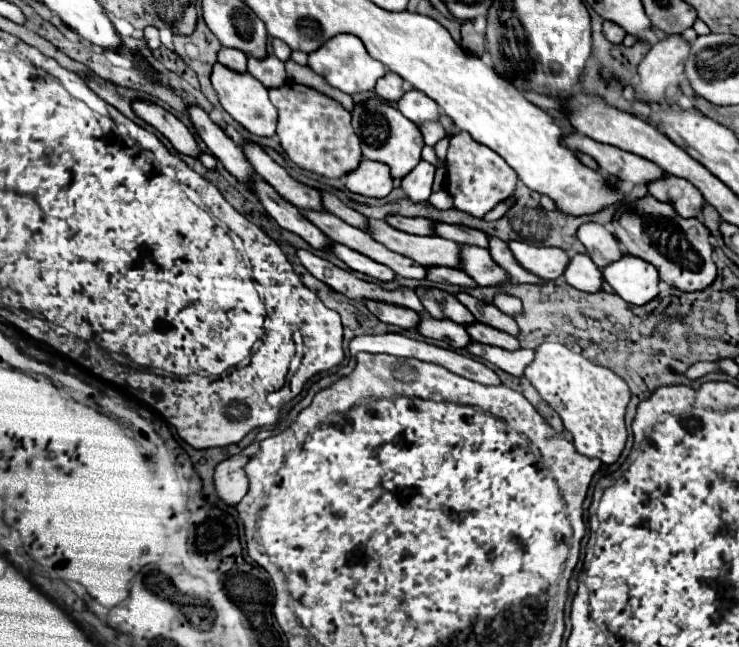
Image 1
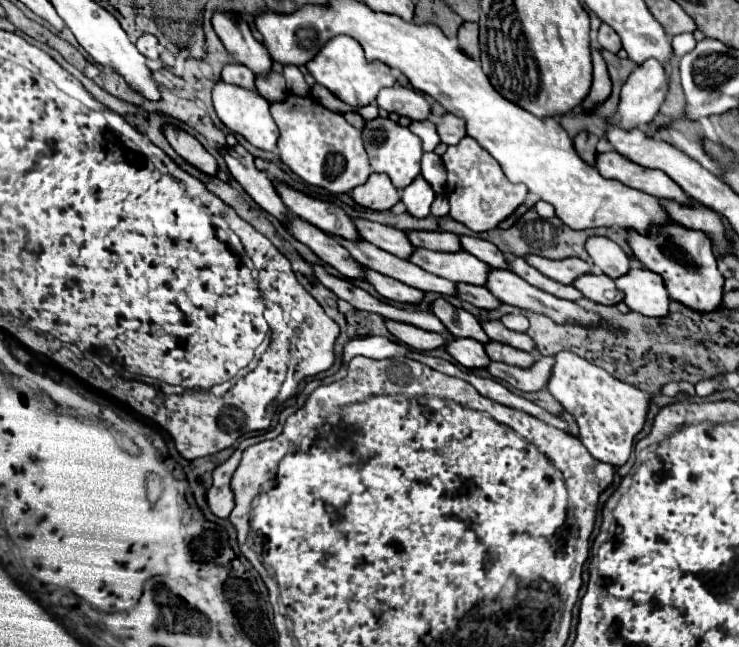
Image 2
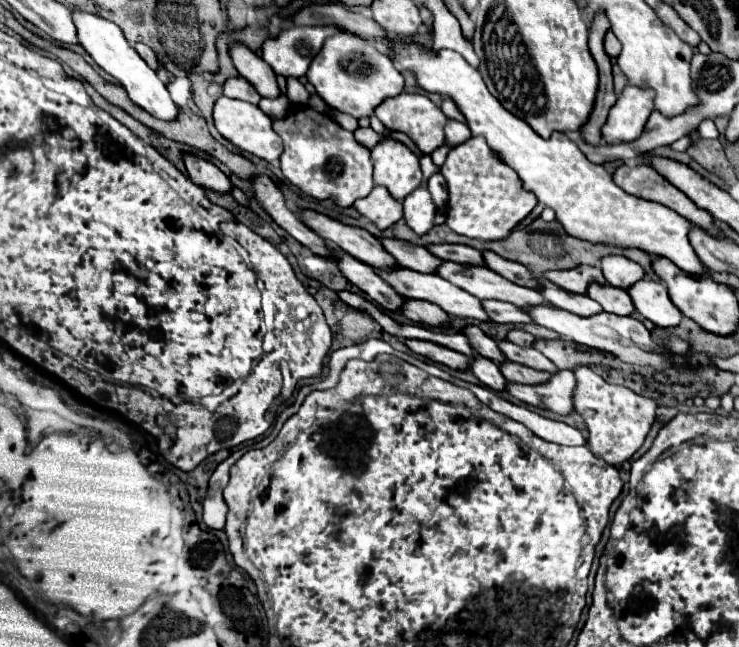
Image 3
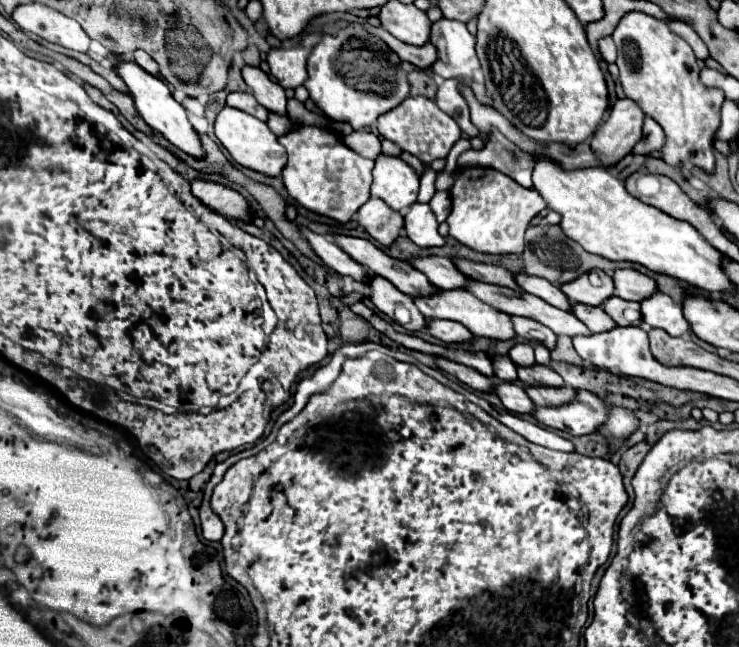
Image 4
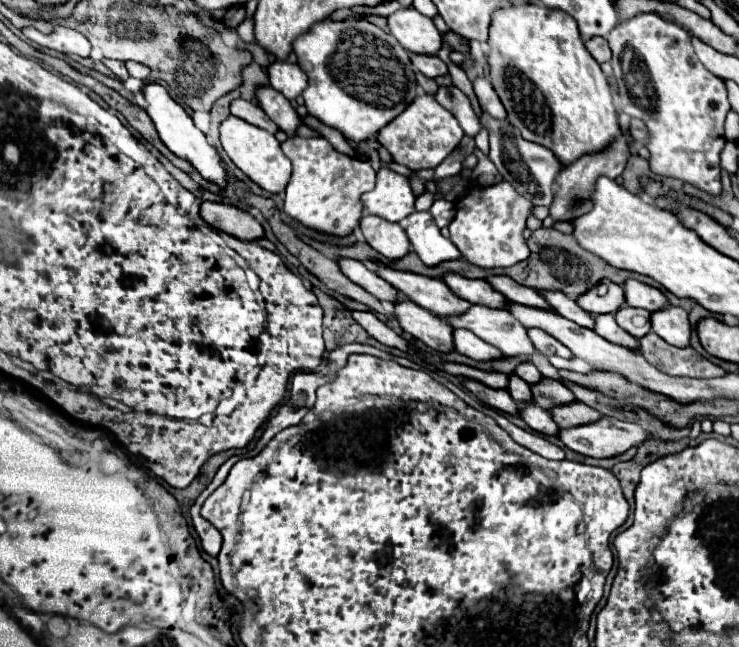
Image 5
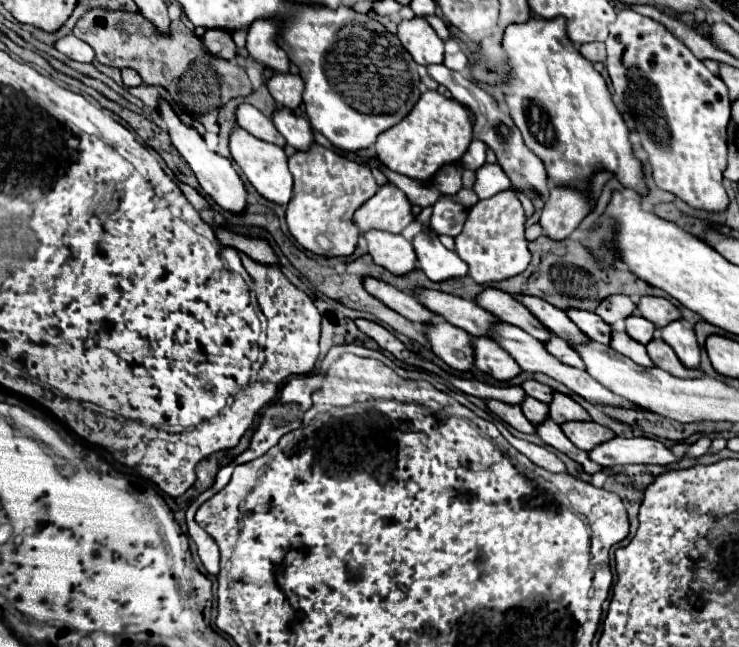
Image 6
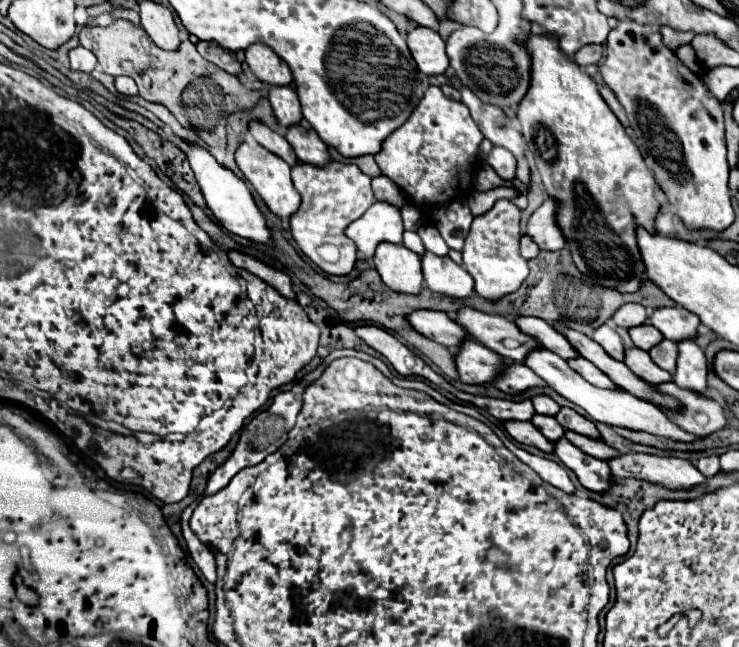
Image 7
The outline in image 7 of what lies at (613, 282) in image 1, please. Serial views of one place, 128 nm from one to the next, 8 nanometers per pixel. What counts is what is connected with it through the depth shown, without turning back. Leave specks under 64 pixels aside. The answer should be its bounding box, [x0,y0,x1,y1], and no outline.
[674,340,708,394]

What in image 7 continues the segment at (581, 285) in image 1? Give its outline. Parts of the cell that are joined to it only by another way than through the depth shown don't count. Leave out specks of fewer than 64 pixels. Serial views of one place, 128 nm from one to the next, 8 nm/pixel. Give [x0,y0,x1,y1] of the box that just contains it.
[630,324,664,352]

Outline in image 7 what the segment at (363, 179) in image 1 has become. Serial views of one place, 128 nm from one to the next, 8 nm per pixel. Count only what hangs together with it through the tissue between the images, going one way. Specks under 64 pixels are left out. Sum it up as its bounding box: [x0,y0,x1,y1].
[374,242,424,294]

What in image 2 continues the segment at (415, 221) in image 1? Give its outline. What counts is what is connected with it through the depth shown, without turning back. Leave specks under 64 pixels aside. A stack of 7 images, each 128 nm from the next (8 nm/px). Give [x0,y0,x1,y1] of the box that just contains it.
[408,232,462,252]

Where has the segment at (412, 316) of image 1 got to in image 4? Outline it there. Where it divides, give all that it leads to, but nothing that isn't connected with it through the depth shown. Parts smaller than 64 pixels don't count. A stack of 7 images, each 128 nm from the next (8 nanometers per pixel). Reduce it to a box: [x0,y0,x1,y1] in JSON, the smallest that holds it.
[434,358,494,392]

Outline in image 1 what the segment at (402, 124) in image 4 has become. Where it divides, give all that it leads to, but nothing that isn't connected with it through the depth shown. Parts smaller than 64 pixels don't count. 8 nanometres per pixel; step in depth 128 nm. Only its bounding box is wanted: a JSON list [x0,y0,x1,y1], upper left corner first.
[374,72,408,102]

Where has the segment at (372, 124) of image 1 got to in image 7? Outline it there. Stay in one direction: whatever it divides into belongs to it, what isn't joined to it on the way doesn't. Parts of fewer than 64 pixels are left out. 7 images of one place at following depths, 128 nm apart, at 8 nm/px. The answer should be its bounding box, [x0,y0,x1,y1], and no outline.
[346,202,402,260]

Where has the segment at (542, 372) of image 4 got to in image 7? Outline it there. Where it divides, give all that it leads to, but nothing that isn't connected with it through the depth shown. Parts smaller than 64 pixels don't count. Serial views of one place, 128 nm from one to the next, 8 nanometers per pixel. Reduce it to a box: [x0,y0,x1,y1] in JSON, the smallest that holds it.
[556,408,600,440]

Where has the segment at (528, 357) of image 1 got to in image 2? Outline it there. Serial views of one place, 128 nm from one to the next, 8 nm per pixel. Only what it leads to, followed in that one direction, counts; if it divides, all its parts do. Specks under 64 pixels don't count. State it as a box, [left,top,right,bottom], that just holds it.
[486,356,554,392]

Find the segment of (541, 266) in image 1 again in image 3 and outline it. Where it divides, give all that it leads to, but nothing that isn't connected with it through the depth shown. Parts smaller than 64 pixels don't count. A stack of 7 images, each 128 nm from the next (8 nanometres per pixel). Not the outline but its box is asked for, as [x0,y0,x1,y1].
[544,266,606,294]

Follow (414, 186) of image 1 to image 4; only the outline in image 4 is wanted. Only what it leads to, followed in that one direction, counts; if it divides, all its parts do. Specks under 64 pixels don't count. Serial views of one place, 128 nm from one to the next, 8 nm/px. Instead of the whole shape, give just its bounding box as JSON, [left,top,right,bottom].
[404,202,446,248]

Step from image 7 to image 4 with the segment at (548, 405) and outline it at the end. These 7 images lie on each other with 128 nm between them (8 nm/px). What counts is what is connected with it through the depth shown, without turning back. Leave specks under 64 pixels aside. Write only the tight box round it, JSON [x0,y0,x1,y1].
[510,342,536,366]

